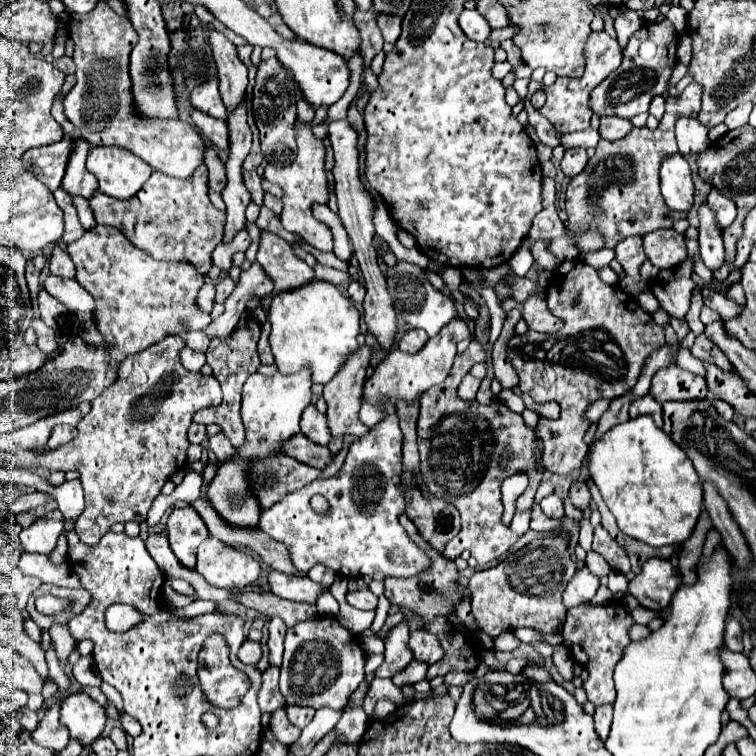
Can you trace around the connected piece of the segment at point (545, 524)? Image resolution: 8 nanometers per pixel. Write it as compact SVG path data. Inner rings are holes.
M535 505L533 513L531 513L531 529L533 531L561 531L563 523L559 519L545 517L545 513L539 509L539 505Z

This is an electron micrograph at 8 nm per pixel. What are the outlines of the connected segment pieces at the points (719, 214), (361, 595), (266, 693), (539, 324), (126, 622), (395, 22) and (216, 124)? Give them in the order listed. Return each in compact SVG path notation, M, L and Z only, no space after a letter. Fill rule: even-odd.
M711 189L709 197L707 197L707 205L711 205L711 209L715 211L715 219L717 219L717 225L721 229L725 229L733 223L735 203L731 199L727 199L719 189Z
M363 589L363 591L347 593L347 603L357 607L357 609L375 609L377 607L377 597L369 589Z
M269 667L263 673L263 685L259 689L259 709L261 713L273 713L279 707L285 707L285 699L279 691L279 669Z
M533 293L527 301L525 301L525 309L523 309L523 319L527 323L527 327L531 331L545 331L551 333L557 329L557 319L551 315L545 297Z
M111 605L105 613L105 621L107 621L107 629L111 631L127 631L135 625L139 625L139 621L143 621L143 613L139 613L137 609L131 609L131 605Z
M379 15L377 17L377 23L379 23L379 29L383 33L383 39L387 43L395 43L401 35L401 17L395 17L395 15Z
M197 109L191 111L193 123L199 127L199 131L221 151L229 151L229 127L227 121L209 117L205 113L199 113Z

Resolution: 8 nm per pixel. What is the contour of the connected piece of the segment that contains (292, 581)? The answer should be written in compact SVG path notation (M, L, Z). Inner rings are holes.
M279 571L269 573L269 587L271 593L275 593L277 597L291 601L305 601L305 603L315 603L319 593L323 591L323 587L319 583L313 583L311 579L297 579L283 575Z

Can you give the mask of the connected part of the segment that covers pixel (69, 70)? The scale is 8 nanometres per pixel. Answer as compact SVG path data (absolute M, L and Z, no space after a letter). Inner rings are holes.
M64 55L58 59L55 59L53 64L60 71L65 73L65 75L70 75L75 73L75 63L72 57L68 57Z

